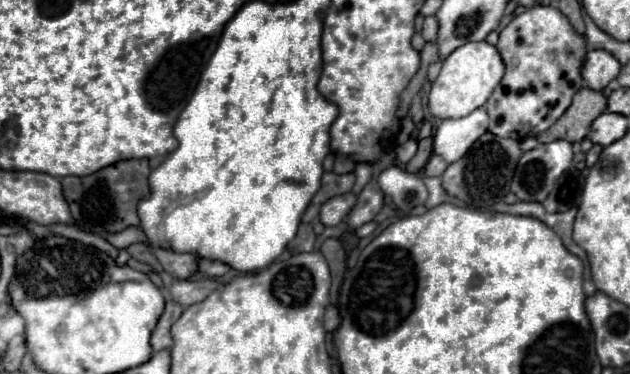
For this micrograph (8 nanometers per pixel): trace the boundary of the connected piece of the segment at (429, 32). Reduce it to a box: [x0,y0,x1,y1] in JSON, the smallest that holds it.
[422,16,438,42]

